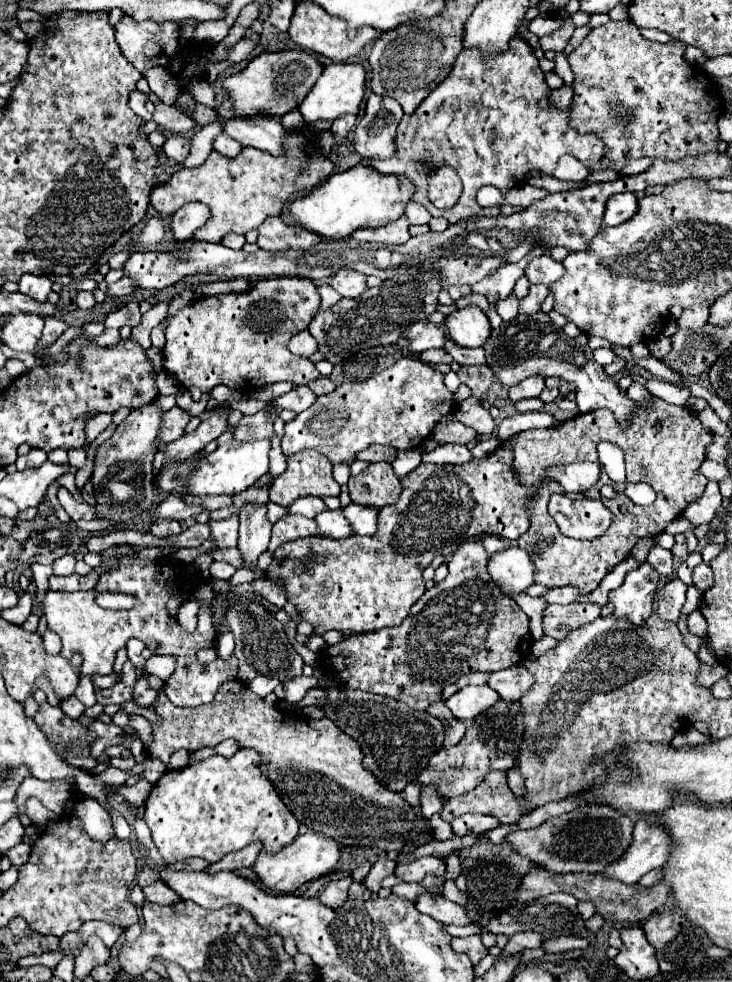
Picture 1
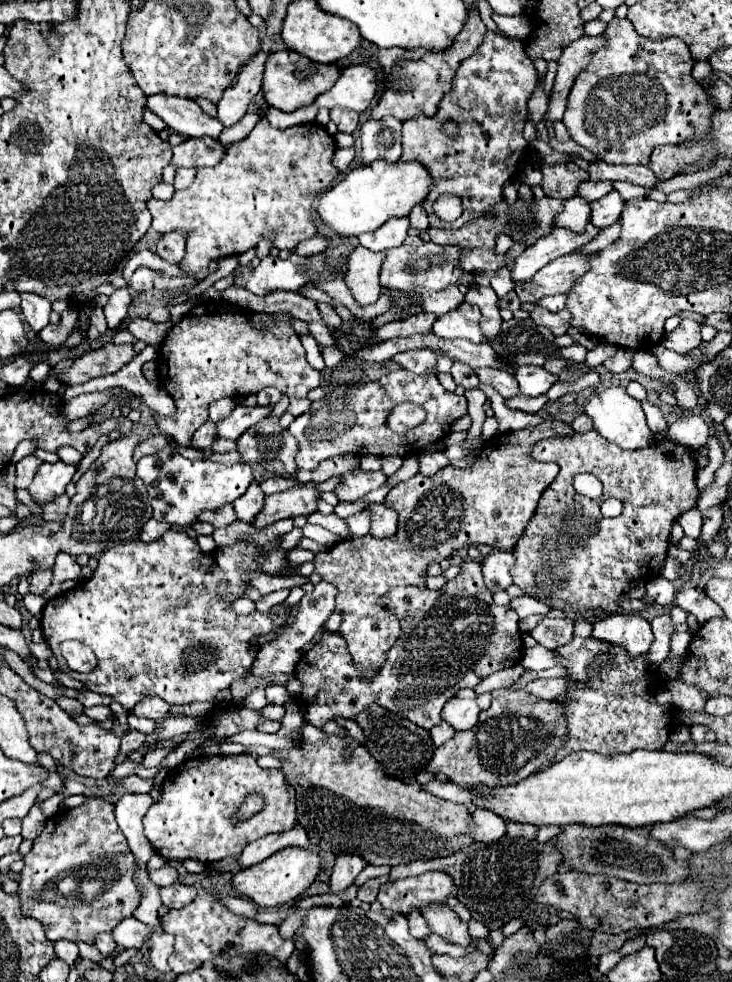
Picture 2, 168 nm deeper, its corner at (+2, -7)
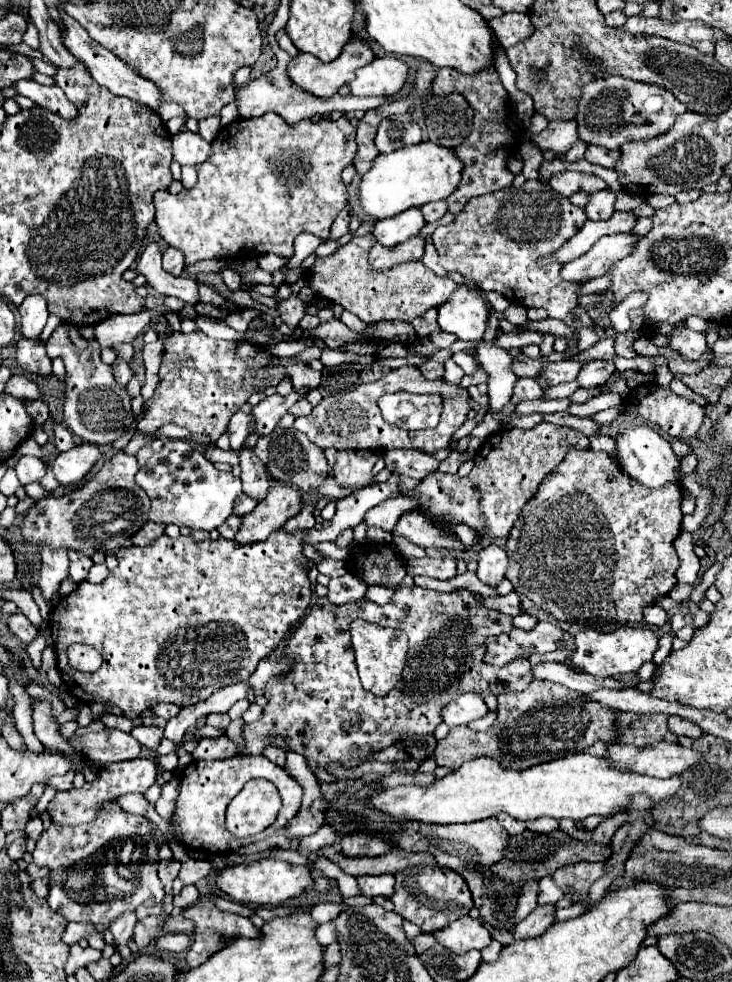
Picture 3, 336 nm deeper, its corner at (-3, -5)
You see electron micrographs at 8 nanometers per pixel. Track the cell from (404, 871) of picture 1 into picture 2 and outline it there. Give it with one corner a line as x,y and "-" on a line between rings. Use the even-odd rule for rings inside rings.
426,872
414,878
404,878
396,882
386,882
380,886
378,902
402,916
410,910
420,910
430,904
444,904
446,898
456,894
452,878
444,872

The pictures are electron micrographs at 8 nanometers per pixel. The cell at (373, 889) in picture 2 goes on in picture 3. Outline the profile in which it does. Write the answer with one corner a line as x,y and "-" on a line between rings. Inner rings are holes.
385,874
385,876
361,876
357,878
359,882
359,890
363,896
375,898
375,896
391,896
393,894
393,884
395,878
393,874

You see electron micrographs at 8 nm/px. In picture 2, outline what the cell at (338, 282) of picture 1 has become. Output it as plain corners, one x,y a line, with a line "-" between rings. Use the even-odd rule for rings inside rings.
358,246
348,258
348,272
346,272
346,286
350,288
354,300
362,306
372,304
380,296
380,268
382,260
386,258
384,252
372,252
364,246

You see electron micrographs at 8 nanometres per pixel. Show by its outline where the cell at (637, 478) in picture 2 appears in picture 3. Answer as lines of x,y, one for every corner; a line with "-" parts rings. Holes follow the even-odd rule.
571,446
563,458
563,462
555,468
553,474
549,474
549,478
545,478
545,482
541,484
539,492
533,496
533,500
527,502
525,510
521,512
521,518
515,522
505,550
509,554
509,568
507,568
507,578
509,582
515,586
515,590
521,596
527,596
529,600
533,600
537,606
541,606
543,610
547,610
553,618
561,620
561,622
575,622
575,624
583,624
583,626
607,626
607,624
627,624
627,622
641,622
643,620
643,608
653,604
655,598
665,596
673,586
675,586
675,572
679,568
679,556
673,548
673,540
681,534
681,520
683,520
683,512
681,512
681,486
679,482
667,482
661,488
647,488
645,484
637,482
635,478
629,478
629,474
625,474
621,470
621,464
617,462
617,458
613,454
607,452
597,452
591,448
575,448

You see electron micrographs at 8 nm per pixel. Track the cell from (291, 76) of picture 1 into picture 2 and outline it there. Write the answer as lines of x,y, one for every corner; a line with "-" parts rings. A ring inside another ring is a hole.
278,50
270,54
270,58
266,60
266,70
262,80
266,104
282,112
294,112
302,106
310,106
316,100
316,96
320,96
322,92
330,90
336,84
336,80
340,78
340,72
342,70
336,64
318,64
308,60
306,56
300,56
298,52

